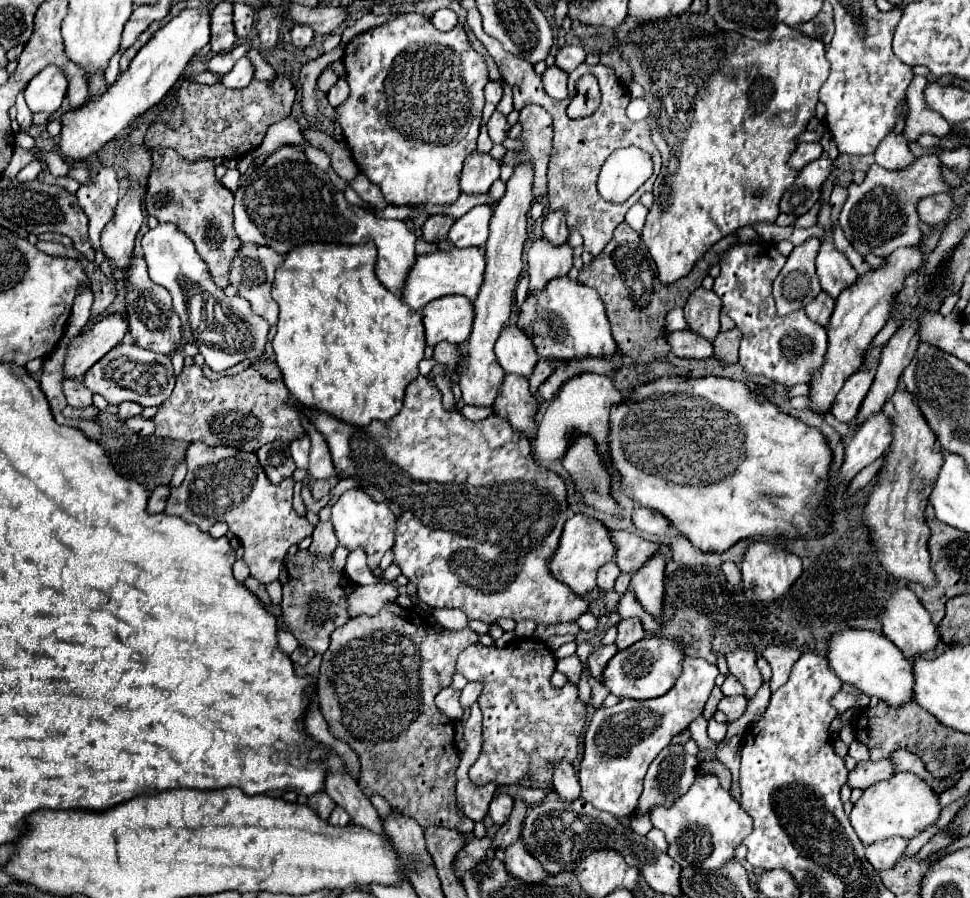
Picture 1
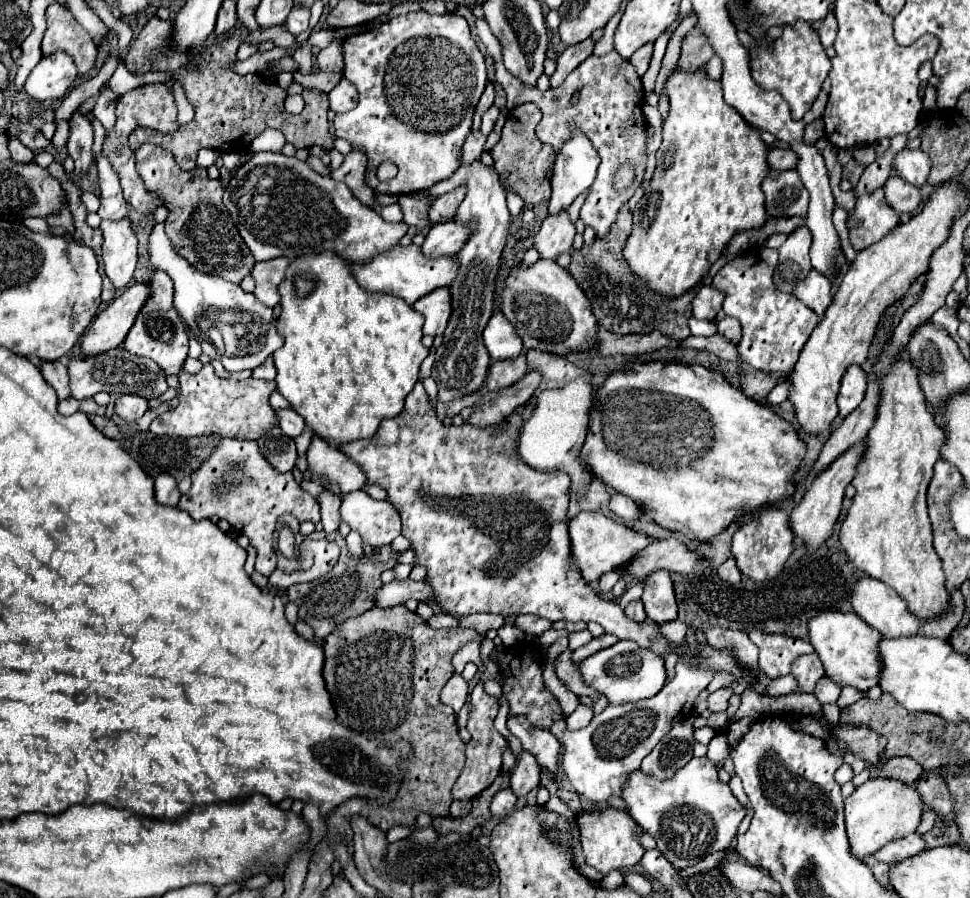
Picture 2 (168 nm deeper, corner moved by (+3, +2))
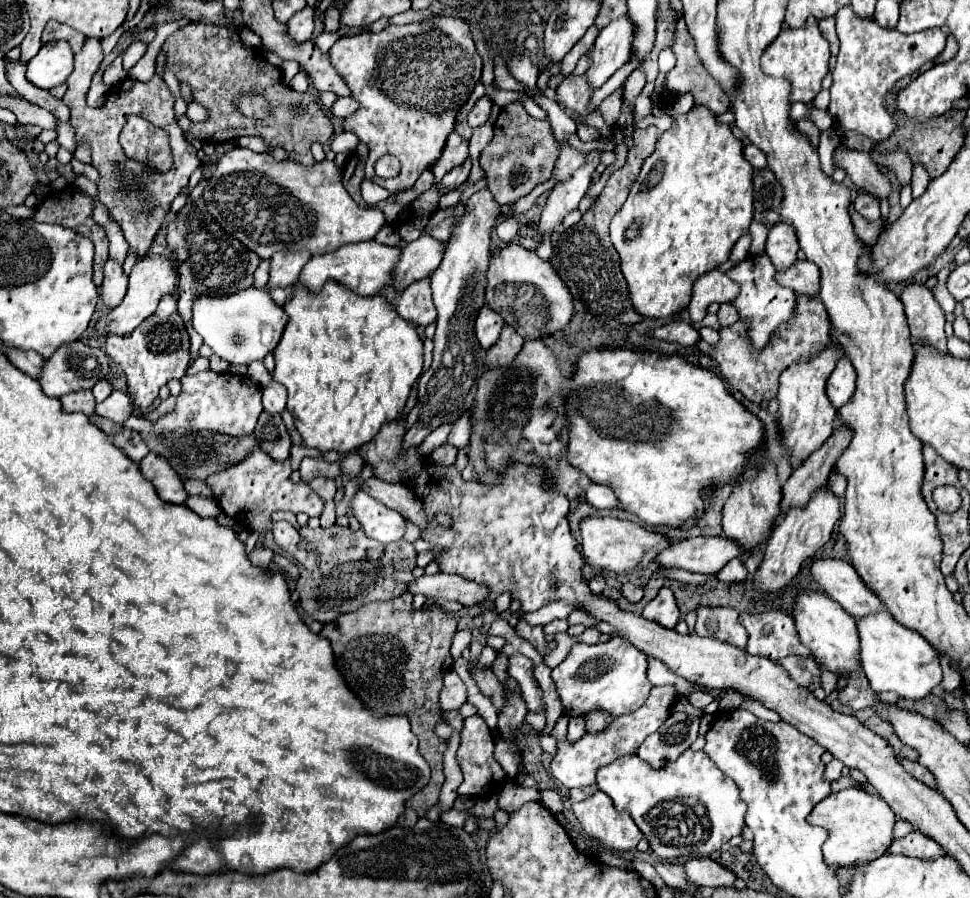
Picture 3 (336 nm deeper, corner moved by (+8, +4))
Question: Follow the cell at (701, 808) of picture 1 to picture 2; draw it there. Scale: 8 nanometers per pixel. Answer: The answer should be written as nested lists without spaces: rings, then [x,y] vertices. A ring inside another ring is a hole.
[[[706,756],[692,758],[666,780],[634,770],[628,776],[626,786],[622,786],[622,800],[634,822],[656,840],[658,850],[676,870],[696,864],[704,854],[726,850],[736,836],[738,824],[746,816],[746,810],[736,800],[730,786],[720,782],[716,764]]]

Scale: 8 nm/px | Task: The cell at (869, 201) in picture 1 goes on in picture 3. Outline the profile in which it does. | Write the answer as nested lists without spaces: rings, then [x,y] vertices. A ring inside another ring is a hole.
[[[861,192],[861,194],[855,198],[853,206],[855,206],[855,210],[857,210],[865,220],[869,220],[869,222],[877,222],[877,220],[881,218],[881,214],[879,214],[879,200],[877,200],[875,196],[869,196],[867,192]]]

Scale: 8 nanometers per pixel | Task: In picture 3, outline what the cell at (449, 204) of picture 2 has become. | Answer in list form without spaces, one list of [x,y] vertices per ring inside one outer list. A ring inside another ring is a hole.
[[[467,158],[467,160],[465,160],[461,166],[453,168],[451,172],[447,172],[447,174],[445,174],[445,178],[441,180],[441,184],[443,184],[445,188],[453,190],[453,188],[461,186],[461,184],[467,180],[467,176],[469,176],[469,170],[471,170],[471,160]]]

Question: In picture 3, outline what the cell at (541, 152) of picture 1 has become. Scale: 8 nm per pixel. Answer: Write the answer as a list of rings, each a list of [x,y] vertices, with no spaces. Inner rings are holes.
[[[513,102],[501,110],[495,126],[493,140],[481,152],[481,168],[487,172],[487,186],[499,204],[513,204],[527,196],[535,186],[551,178],[555,158],[559,154],[559,144],[553,138],[547,120],[535,120],[523,108],[521,102]]]

